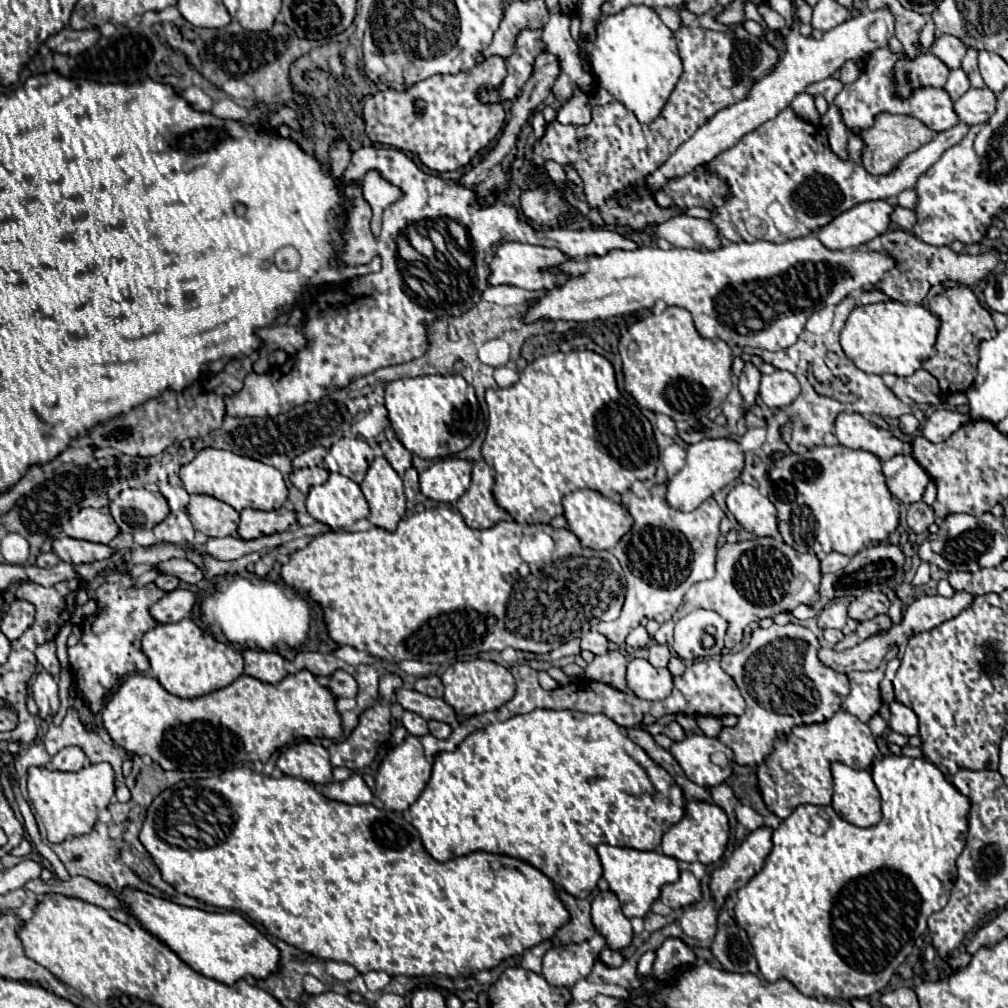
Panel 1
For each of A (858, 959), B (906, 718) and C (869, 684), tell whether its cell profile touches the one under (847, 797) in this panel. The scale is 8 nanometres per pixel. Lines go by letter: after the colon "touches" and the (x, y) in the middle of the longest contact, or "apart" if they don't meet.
A: touches (880, 808)
B: apart
C: apart

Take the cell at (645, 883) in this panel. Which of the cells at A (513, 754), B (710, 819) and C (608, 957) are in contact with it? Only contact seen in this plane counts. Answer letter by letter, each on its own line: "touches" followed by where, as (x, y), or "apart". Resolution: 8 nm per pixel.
A: touches (618, 846)
B: touches (669, 856)
C: apart

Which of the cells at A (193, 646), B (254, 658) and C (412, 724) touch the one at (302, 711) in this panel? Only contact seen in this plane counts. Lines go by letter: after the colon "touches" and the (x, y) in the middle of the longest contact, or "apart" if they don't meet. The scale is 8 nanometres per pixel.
A: touches (194, 696)
B: touches (263, 680)
C: apart

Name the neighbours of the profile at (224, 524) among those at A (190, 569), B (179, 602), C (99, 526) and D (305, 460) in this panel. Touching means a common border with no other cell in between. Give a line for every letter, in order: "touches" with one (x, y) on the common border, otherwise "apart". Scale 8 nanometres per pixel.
A: apart
B: apart
C: apart
D: apart

